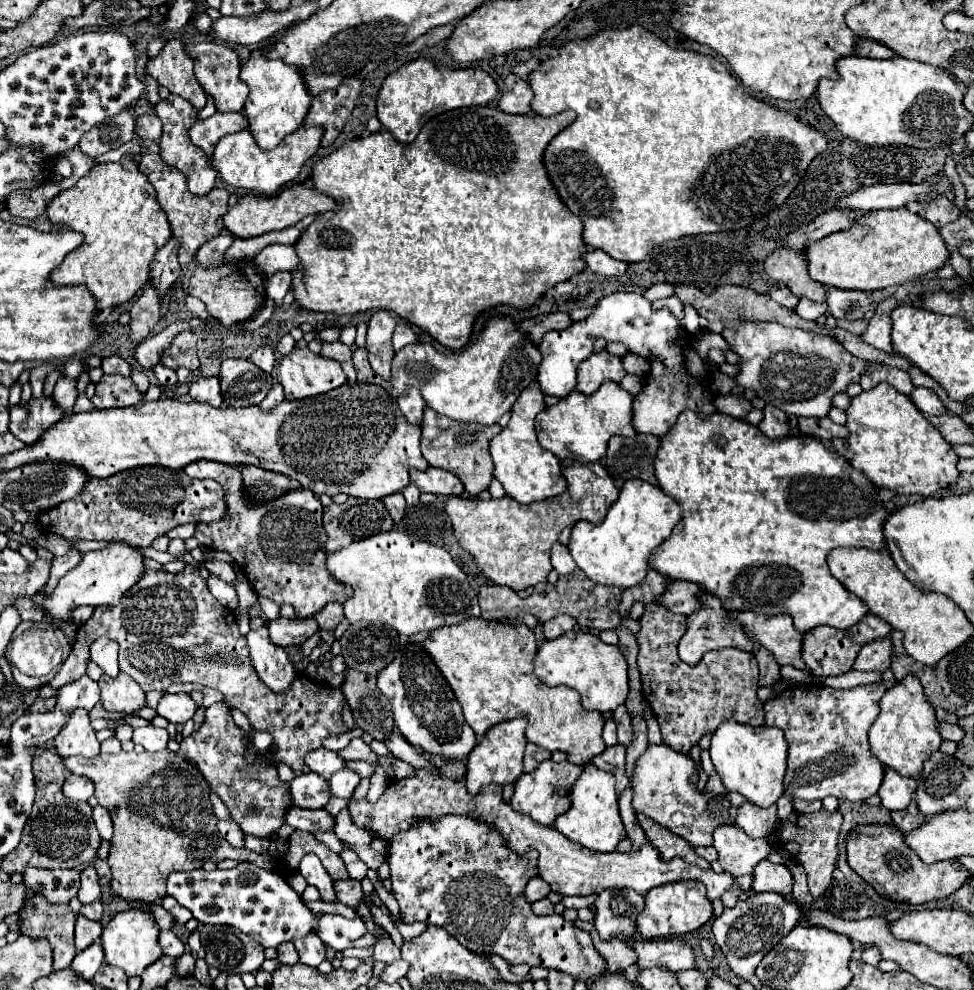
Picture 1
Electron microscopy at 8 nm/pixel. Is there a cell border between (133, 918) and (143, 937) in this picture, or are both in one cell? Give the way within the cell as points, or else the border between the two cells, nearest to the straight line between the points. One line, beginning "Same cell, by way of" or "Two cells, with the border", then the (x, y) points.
Same cell, by way of (144, 926)

